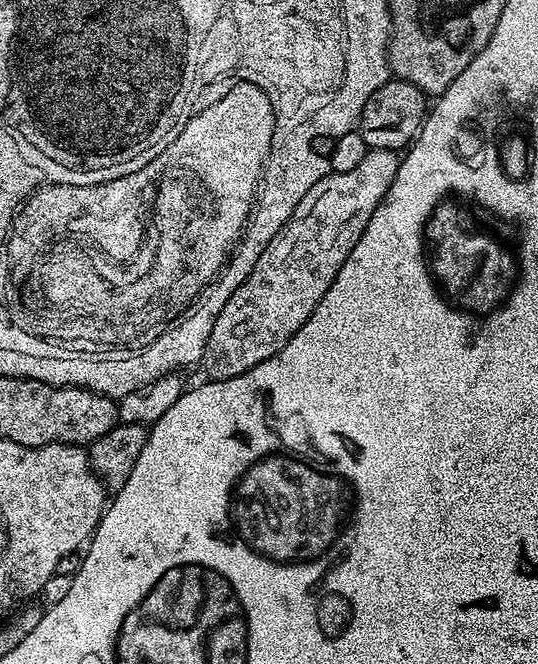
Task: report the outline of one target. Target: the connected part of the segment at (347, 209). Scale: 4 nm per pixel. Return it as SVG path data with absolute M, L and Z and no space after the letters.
M369 148L366 158L362 158L359 166L345 172L330 171L328 175L311 186L309 192L290 214L286 226L278 230L278 234L270 242L266 250L262 250L262 258L258 258L258 266L250 270L250 274L230 294L226 306L222 306L222 314L214 322L214 330L210 330L210 342L206 342L202 369L208 380L229 380L238 374L246 374L258 362L266 362L314 314L314 306L322 302L322 294L330 290L330 282L338 278L338 270L342 270L342 262L350 258L350 250L362 238L362 230L366 230L366 222L370 222L370 214L378 210L386 190L394 182L394 174L398 174L401 157L391 148Z

